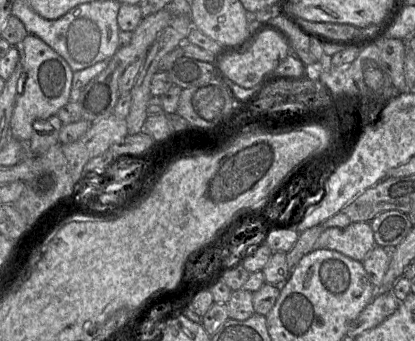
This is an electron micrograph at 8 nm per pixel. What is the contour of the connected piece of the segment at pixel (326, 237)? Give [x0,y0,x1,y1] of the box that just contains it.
[314,222,375,262]

